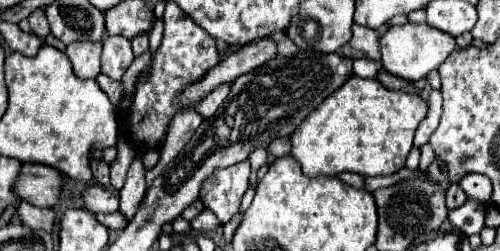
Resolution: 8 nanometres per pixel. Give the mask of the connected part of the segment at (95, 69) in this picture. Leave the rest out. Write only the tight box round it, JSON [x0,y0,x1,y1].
[67,41,101,79]

